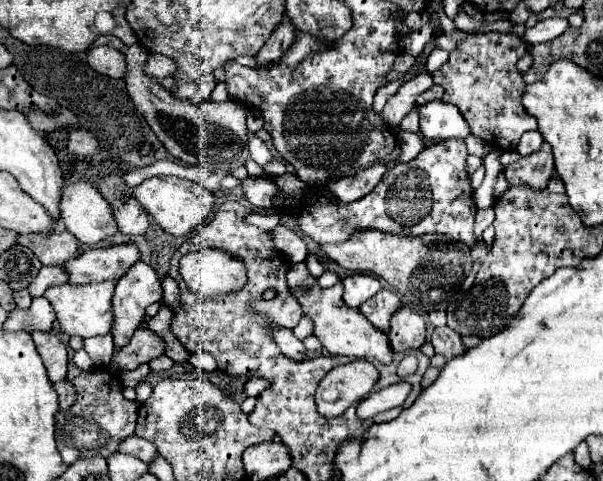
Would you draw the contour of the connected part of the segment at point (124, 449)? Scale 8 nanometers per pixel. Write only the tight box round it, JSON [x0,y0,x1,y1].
[118,435,156,463]

